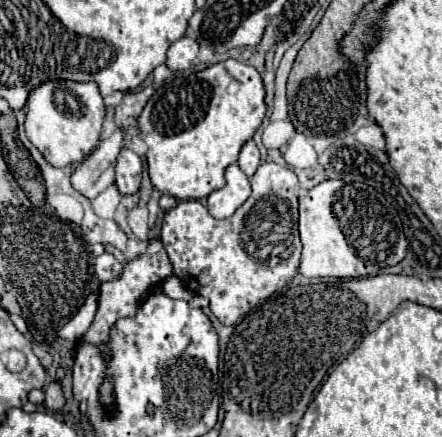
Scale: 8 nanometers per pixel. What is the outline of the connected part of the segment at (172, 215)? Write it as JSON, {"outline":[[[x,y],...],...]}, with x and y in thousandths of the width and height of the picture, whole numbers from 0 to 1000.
{"outline":[[[600,368],[568,405],[568,428],[568,451],[527,497],[486,501],[455,460],[405,460],[373,487],[364,515],[364,551],[391,606],[391,629],[437,670],[468,680],[477,716],[505,744],[536,744],[581,693],[649,657],[676,616],[686,561],[672,529],[672,400],[654,382]]]}

